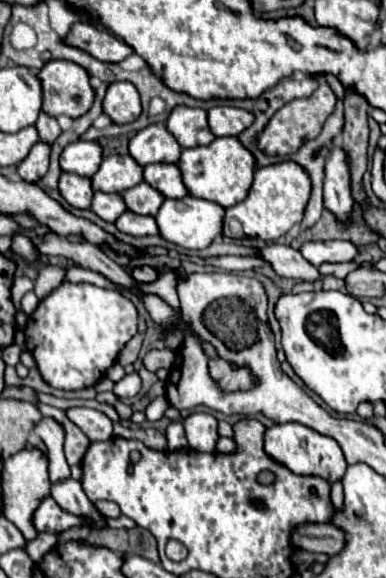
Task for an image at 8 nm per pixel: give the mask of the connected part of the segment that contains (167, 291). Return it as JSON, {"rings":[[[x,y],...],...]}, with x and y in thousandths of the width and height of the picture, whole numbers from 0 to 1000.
{"rings":[[[425,474],[404,488],[389,491],[352,491],[368,505],[394,505],[409,509],[420,519],[430,519],[440,529],[461,533],[461,512],[456,512],[456,484],[451,474]]]}

